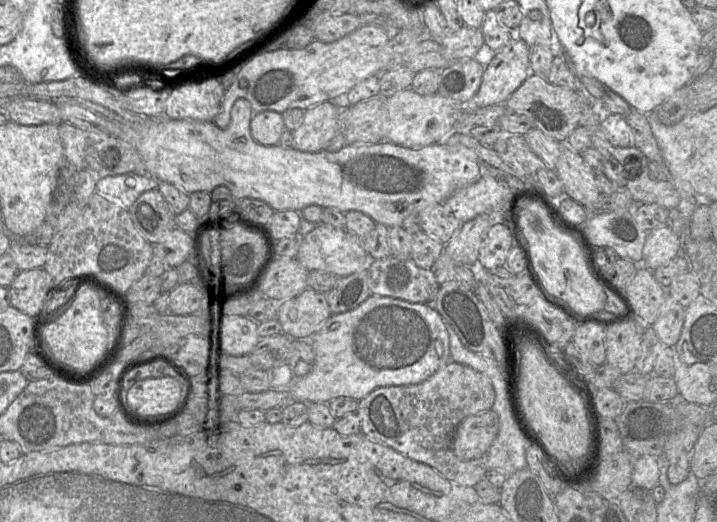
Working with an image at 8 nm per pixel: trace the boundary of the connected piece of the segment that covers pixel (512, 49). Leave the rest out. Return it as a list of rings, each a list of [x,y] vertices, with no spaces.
[[[519,38],[511,39],[506,46],[497,52],[491,51],[484,43],[474,57],[484,65],[480,87],[471,99],[460,104],[461,110],[476,110],[486,106],[504,104],[508,97],[531,74],[529,51],[530,47]]]

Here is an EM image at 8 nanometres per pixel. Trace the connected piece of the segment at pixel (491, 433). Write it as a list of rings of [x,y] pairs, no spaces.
[[[491,409],[466,417],[454,433],[454,454],[461,460],[484,456],[496,438],[498,430],[498,416]]]

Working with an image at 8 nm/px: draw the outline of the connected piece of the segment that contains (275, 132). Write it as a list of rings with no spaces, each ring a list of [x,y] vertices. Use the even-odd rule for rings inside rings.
[[[272,110],[255,113],[251,121],[253,138],[265,146],[280,145],[286,129],[282,113]]]

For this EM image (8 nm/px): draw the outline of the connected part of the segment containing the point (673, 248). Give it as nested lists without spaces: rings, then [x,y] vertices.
[[[661,227],[647,233],[640,267],[653,271],[682,255],[681,243],[670,227]]]

